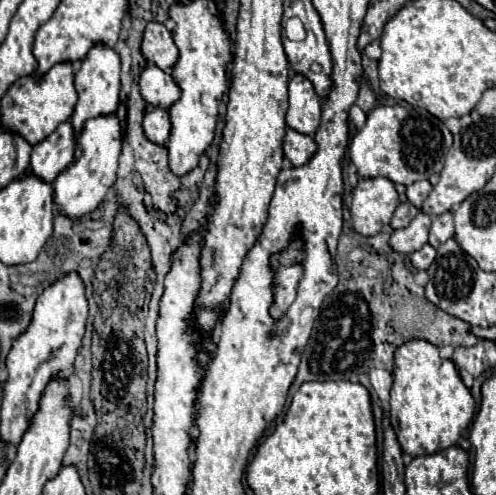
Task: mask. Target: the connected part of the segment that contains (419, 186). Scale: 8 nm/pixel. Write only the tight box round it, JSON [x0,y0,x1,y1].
[407,181,431,209]

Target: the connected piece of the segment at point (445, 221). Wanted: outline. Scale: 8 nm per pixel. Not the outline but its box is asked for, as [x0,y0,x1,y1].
[429,211,455,249]

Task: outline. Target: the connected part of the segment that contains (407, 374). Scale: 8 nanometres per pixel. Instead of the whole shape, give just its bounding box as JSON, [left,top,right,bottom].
[391,339,475,457]

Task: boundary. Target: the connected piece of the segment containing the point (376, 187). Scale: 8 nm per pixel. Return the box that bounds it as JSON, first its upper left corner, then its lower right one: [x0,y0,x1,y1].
[351,177,399,235]

